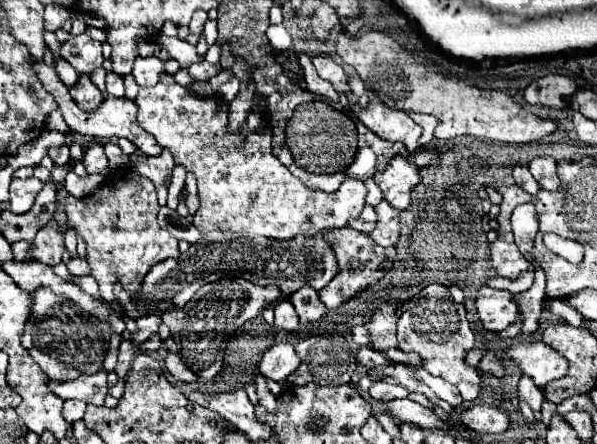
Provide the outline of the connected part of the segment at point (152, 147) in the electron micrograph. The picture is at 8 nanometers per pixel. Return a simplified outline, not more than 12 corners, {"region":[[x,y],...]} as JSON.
{"region":[[31,55],[39,81],[73,133],[129,139],[145,155],[161,155],[137,123],[137,105],[107,97],[83,113],[53,67]]}

